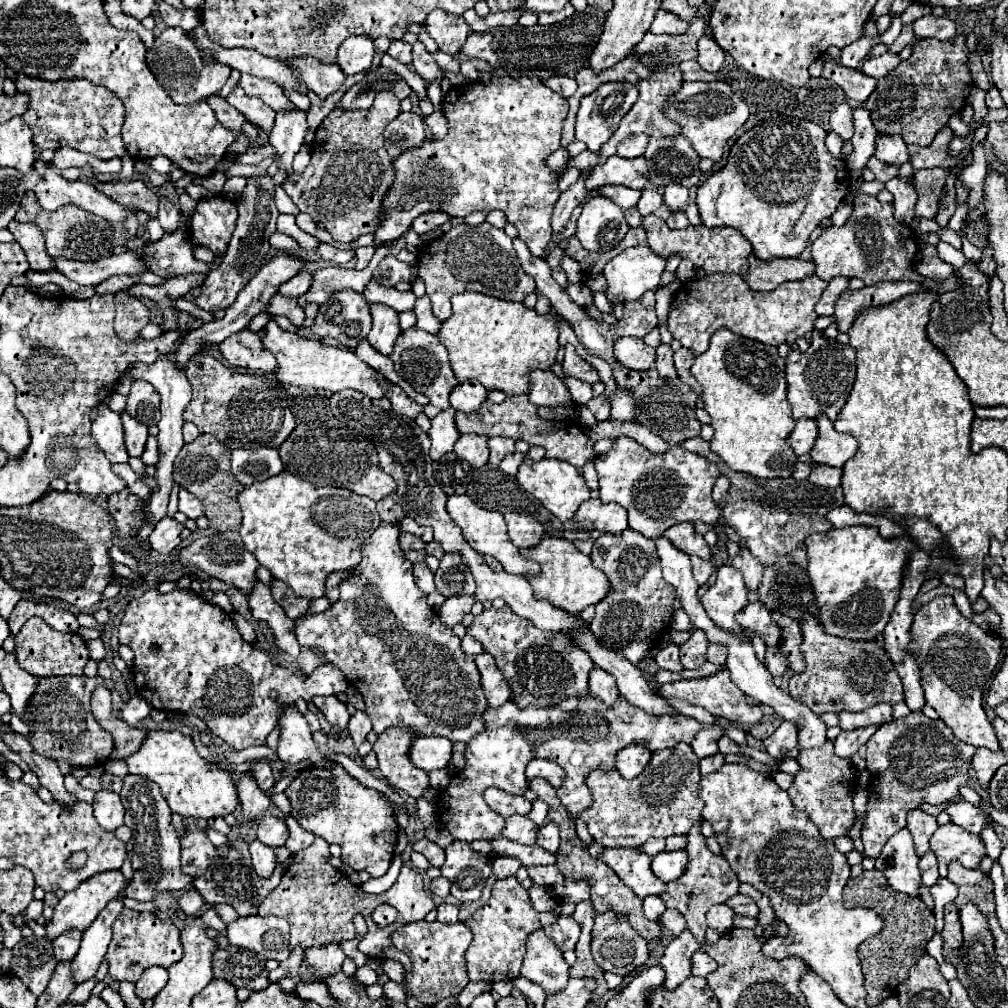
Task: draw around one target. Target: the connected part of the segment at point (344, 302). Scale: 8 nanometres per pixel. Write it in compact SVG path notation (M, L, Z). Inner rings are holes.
M338 290L320 306L310 332L316 338L332 336L342 346L354 350L368 336L370 328L370 306L364 296L354 290Z

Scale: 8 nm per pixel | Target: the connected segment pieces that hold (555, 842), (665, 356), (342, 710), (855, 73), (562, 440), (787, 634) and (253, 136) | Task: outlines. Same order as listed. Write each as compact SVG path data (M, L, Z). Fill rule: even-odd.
M546 824L538 830L538 840L536 840L538 846L542 846L544 850L556 854L558 852L558 846L560 846L560 836L558 836L558 828L556 824Z
M660 344L656 348L656 362L654 368L658 370L658 374L662 378L676 378L676 368L674 368L674 360L672 360L672 350L668 344Z
M316 696L316 698L312 698L312 702L326 716L326 720L328 720L330 726L334 726L338 730L346 728L350 712L346 710L344 702L340 702L336 696Z
M826 62L822 76L832 80L834 84L838 84L844 90L848 100L854 100L860 104L864 104L868 100L868 96L874 92L874 88L878 84L872 76L866 76L860 70L846 68L846 66L836 64L836 62Z
M526 394L506 396L506 400L502 404L494 404L490 400L484 400L476 412L470 412L470 414L468 412L456 412L454 422L456 422L456 428L460 434L484 434L488 438L504 436L504 438L512 438L512 440L524 440L530 446L544 446L546 458L564 460L564 462L576 466L580 474L582 474L584 464L596 456L594 442L590 438L586 438L586 434L582 432L580 426L566 424L566 422L542 420L536 414L536 406L530 404Z
M772 612L774 622L780 626L782 630L782 640L780 640L780 648L784 652L784 656L790 662L790 668L794 674L802 674L806 668L800 644L802 644L802 632L800 632L800 624L796 624L796 620L788 620L788 616L782 616L780 612Z
M250 120L244 124L244 128L242 128L250 138L248 138L248 144L252 146L256 140L264 140L264 146L268 144L268 132L262 132L256 124L252 124Z

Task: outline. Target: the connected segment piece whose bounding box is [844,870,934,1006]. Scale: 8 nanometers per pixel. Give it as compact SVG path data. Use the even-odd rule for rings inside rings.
M878 870L862 872L858 878L850 878L844 888L844 902L852 906L862 906L874 912L880 912L884 920L884 932L860 944L858 956L862 962L864 988L866 988L866 1004L876 1006L886 996L896 994L896 984L904 982L908 970L918 962L918 958L926 952L928 940L934 936L934 914L924 906L920 898L904 896L888 886L886 876Z

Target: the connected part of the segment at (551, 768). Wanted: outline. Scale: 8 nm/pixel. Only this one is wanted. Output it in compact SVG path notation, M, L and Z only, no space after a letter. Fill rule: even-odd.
M534 758L528 764L528 768L526 768L526 780L530 782L534 778L544 778L548 784L558 788L564 782L564 770L556 762L552 762L552 760Z

